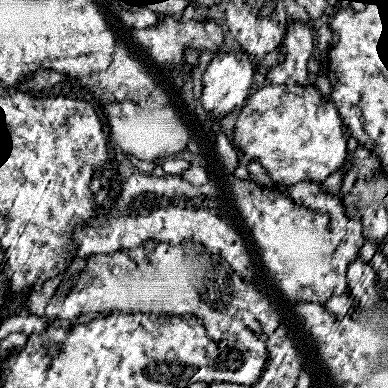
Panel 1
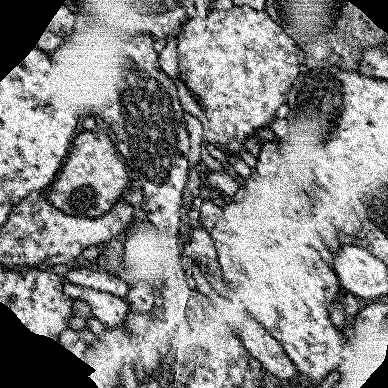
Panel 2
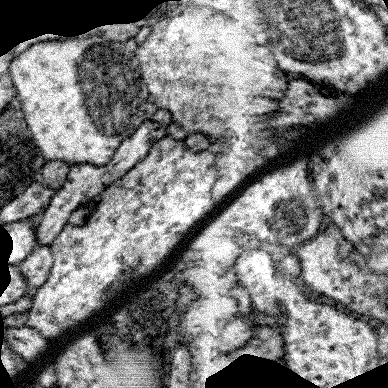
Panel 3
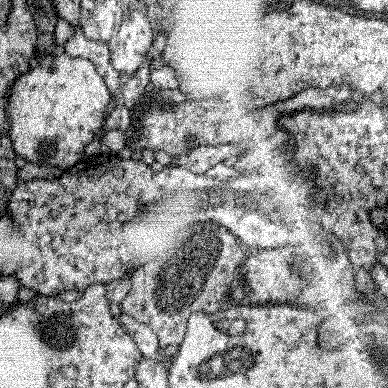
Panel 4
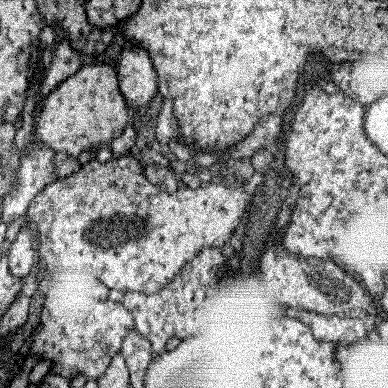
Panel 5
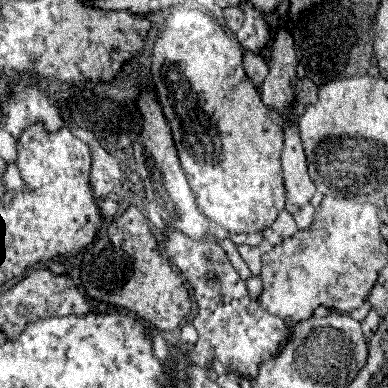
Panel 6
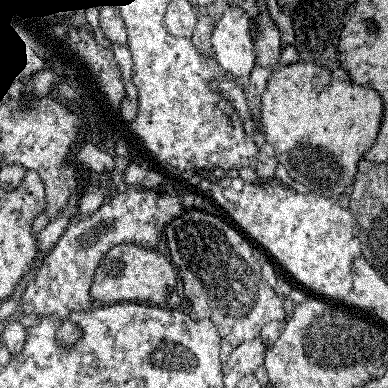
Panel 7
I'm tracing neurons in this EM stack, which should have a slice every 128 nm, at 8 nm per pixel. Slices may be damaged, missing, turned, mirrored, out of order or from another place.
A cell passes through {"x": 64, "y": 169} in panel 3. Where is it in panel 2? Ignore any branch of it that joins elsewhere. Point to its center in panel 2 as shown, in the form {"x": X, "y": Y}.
{"x": 345, "y": 220}

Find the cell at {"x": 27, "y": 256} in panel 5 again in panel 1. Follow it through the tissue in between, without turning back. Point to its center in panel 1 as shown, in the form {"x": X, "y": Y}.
{"x": 363, "y": 284}

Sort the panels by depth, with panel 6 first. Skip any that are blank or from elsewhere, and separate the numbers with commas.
6, 3, 2, 7, 4, 1, 5

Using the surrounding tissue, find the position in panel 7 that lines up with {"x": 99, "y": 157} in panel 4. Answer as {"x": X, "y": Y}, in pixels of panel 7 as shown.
{"x": 265, "y": 168}

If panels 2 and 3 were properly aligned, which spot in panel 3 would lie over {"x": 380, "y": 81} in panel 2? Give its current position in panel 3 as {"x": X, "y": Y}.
{"x": 53, "y": 48}

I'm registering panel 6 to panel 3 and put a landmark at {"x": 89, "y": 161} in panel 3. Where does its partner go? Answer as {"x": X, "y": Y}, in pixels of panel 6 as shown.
{"x": 296, "y": 113}

